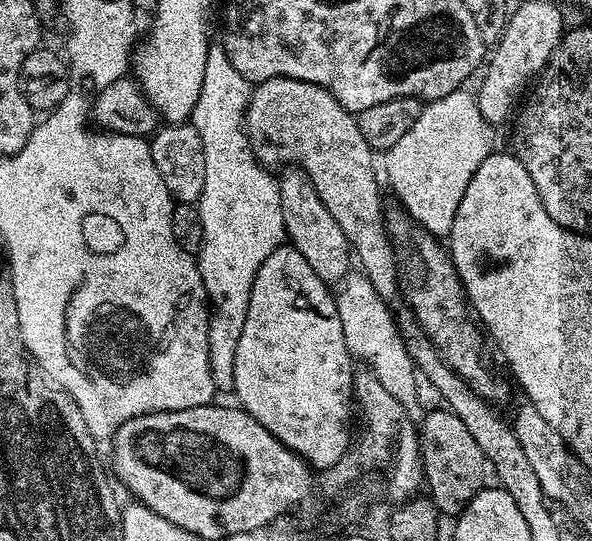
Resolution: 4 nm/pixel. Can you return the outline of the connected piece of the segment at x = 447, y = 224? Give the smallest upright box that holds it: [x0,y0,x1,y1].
[384,89,494,237]

